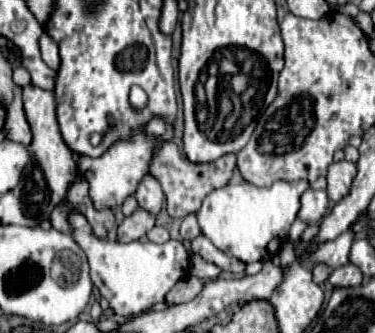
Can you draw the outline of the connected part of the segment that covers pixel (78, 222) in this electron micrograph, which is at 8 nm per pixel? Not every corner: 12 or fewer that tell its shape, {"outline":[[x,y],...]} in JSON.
{"outline":[[71,210],[71,236],[119,316],[187,276],[179,240],[111,242]]}

